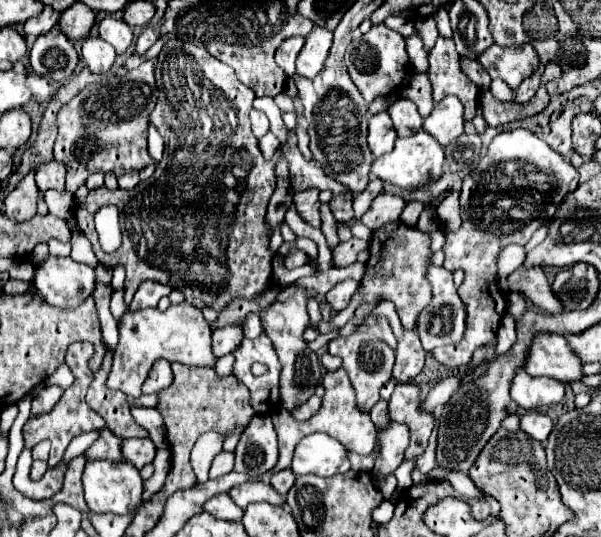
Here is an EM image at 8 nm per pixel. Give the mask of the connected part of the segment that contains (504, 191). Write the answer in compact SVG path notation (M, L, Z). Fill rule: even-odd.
M515 128L493 138L485 158L473 172L463 178L461 192L465 188L469 192L463 192L459 198L463 220L459 230L451 232L443 228L443 266L449 270L463 268L465 272L463 284L457 288L457 292L467 308L467 328L459 344L449 344L433 350L437 362L453 370L463 368L471 362L475 348L495 342L495 332L507 308L505 298L497 286L497 256L501 248L507 244L527 244L533 232L553 218L563 198L577 188L577 182L577 170L531 130ZM533 166L543 174L543 178L539 178L539 188L533 188Z

